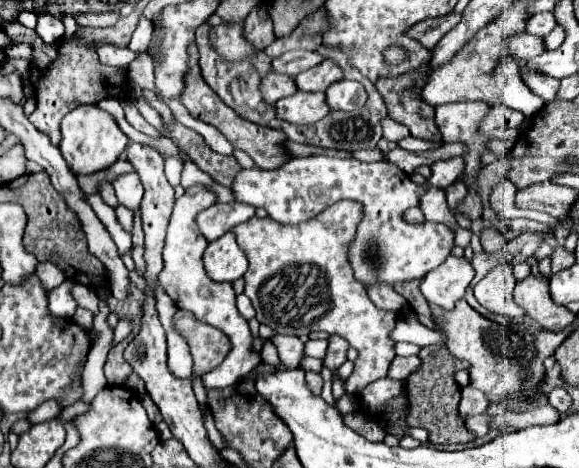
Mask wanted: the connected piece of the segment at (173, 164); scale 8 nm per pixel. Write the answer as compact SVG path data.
M162 155L164 157L164 171L166 171L166 179L170 181L170 185L177 186L180 183L180 175L182 169L181 161L176 157L168 157L168 155Z

